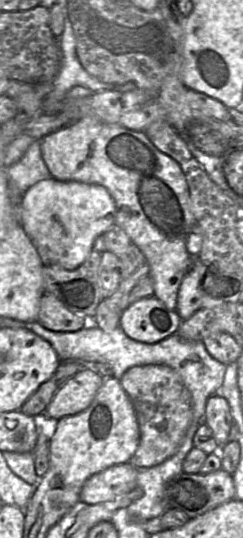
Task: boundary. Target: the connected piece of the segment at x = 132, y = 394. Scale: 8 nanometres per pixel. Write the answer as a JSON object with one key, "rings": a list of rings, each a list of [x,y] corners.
{"rings":[[[167,365],[133,366],[119,381],[133,405],[139,427],[138,447],[129,463],[138,469],[159,465],[177,452],[186,436],[193,417],[191,394],[180,375]]]}

